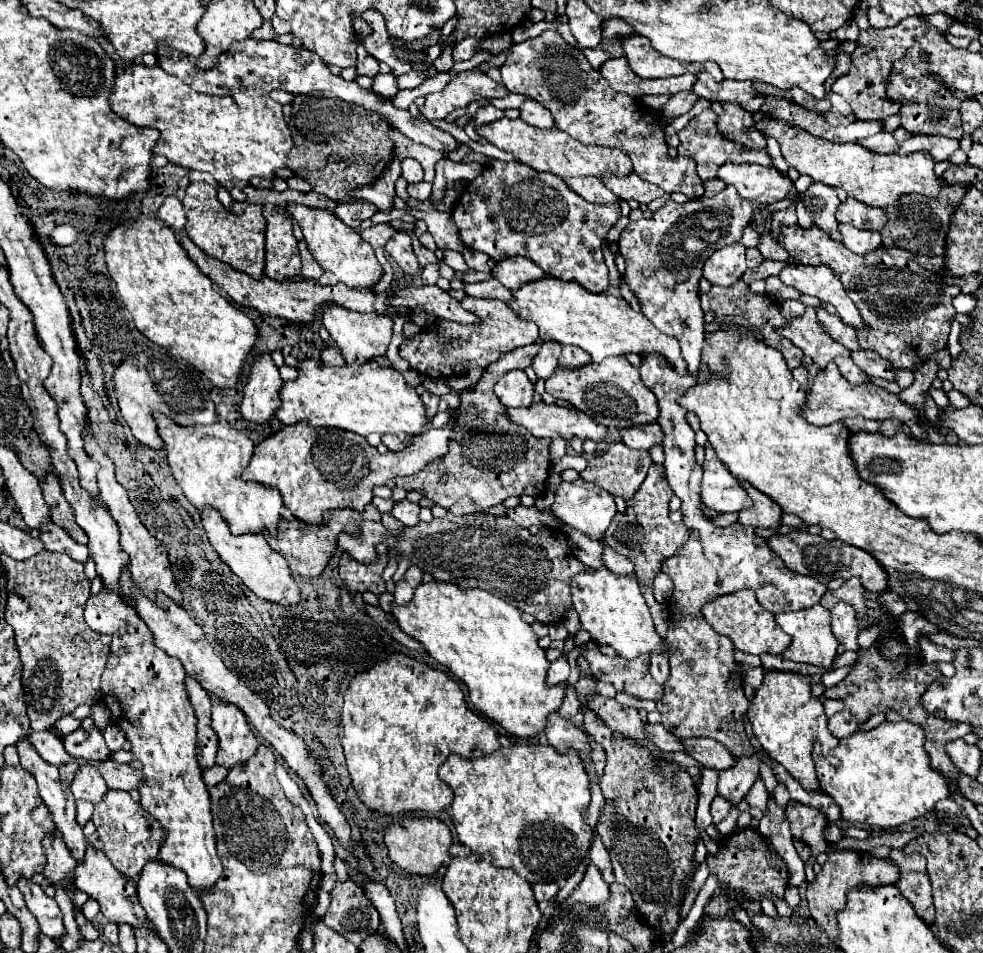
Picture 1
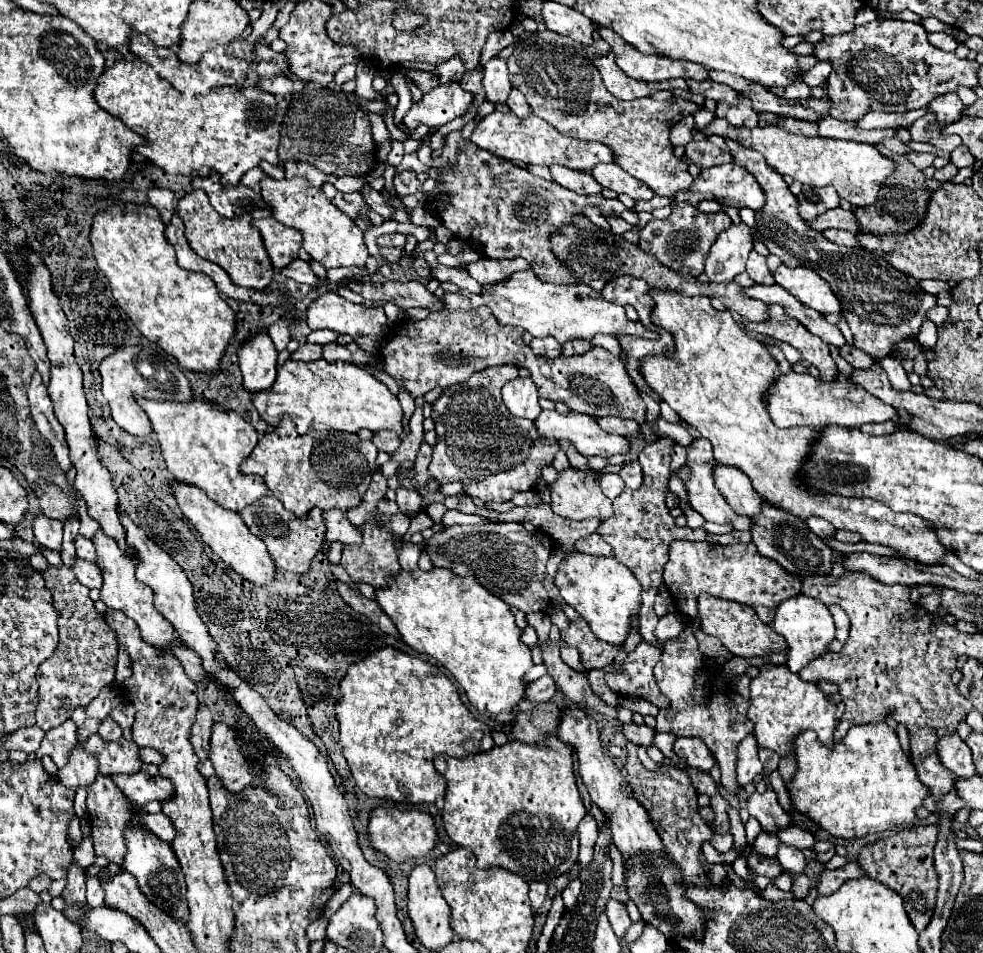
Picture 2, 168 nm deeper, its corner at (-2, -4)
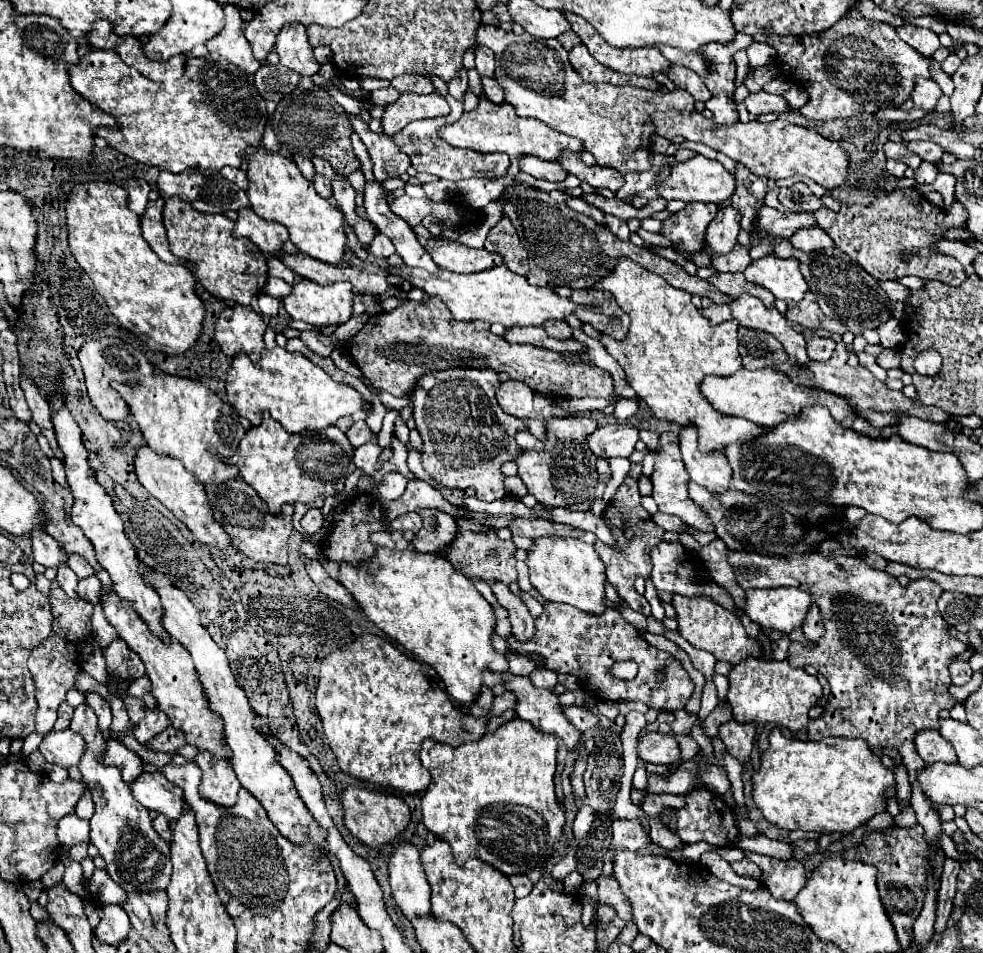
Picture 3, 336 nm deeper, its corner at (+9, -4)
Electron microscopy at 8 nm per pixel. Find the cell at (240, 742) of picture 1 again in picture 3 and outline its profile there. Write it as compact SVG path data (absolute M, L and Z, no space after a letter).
M199 751L193 761L203 771L201 795L205 795L205 799L217 805L231 807L237 801L237 791L241 787L231 763L227 759L213 759L209 751Z

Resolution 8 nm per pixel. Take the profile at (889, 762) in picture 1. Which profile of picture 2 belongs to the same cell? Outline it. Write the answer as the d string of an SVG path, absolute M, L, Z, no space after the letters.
M886 723L854 725L850 727L848 735L832 747L820 745L812 731L804 731L794 741L794 753L796 773L788 783L792 807L802 815L806 813L814 823L818 823L824 831L838 839L856 839L868 833L880 833L902 825L910 825L916 821L914 809L922 805L926 795L930 795L930 789L924 787L924 783L918 779L914 765L902 753L896 733Z

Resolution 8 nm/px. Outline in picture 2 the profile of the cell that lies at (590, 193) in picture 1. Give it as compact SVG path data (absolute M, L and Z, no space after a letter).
M554 165L550 169L550 173L558 185L562 185L570 191L576 191L578 195L594 195L594 193L602 191L602 187L596 183L596 179L592 179L592 175L588 171L576 171L576 169Z

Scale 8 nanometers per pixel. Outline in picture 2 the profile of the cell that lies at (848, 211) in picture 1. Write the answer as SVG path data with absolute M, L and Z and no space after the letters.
M840 207L832 209L832 211L826 211L824 215L808 221L808 225L814 231L824 231L824 229L832 227L832 229L844 229L844 231L852 231L852 233L856 233L858 227L860 227L854 211L844 211Z

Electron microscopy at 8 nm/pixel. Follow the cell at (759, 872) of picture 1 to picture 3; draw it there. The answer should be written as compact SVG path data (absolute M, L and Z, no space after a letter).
M749 859L731 863L731 867L733 867L733 871L735 871L737 875L743 875L743 877L755 877L755 879L761 877L761 869L759 869L753 861L749 861Z

